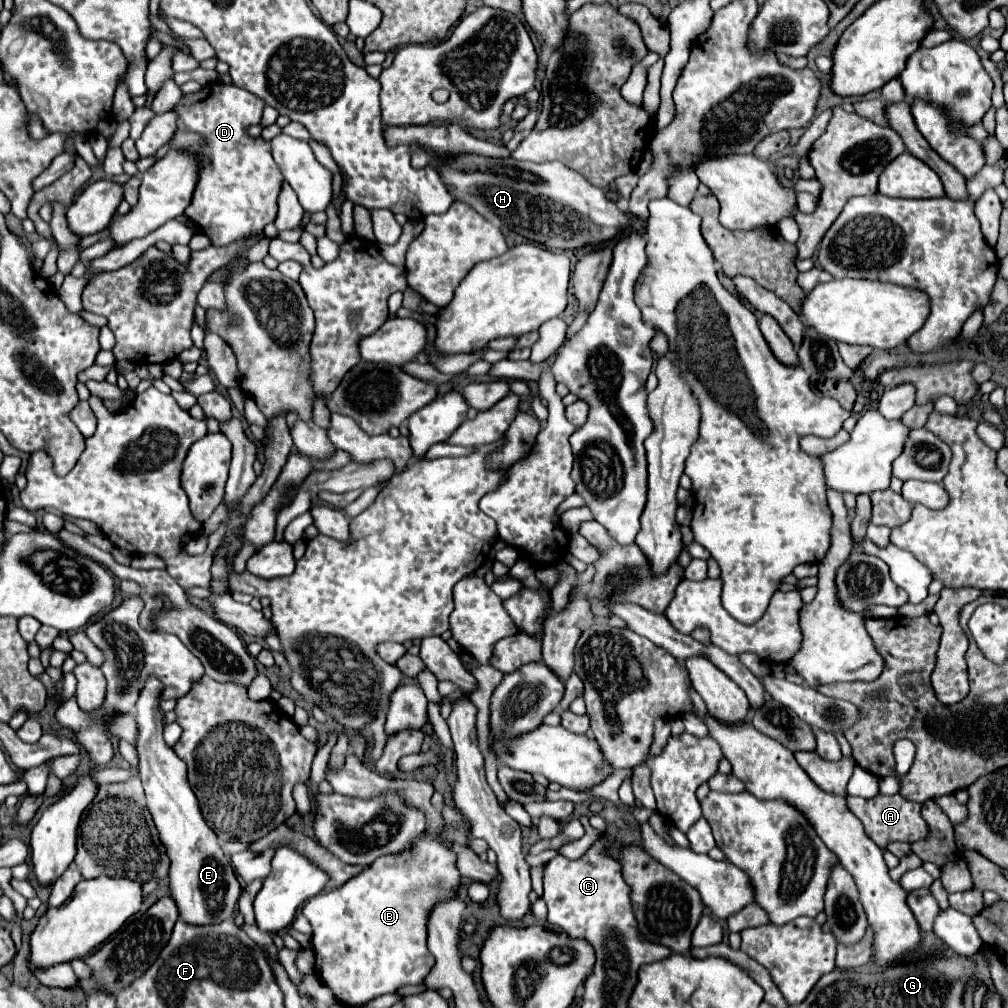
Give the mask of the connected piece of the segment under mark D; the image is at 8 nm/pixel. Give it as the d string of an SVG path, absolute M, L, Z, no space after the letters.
M206 86L204 90L196 94L184 94L174 108L180 114L178 120L178 132L174 134L172 148L186 148L202 154L202 174L198 180L198 186L194 190L194 198L190 206L186 208L186 218L194 220L196 226L212 240L214 246L226 246L230 242L236 242L240 238L246 238L254 232L262 232L268 222L274 222L276 212L278 212L278 194L282 186L282 174L280 168L276 166L272 152L270 152L270 142L262 138L250 138L248 128L258 124L262 118L262 100L248 90L242 90L238 86Z

